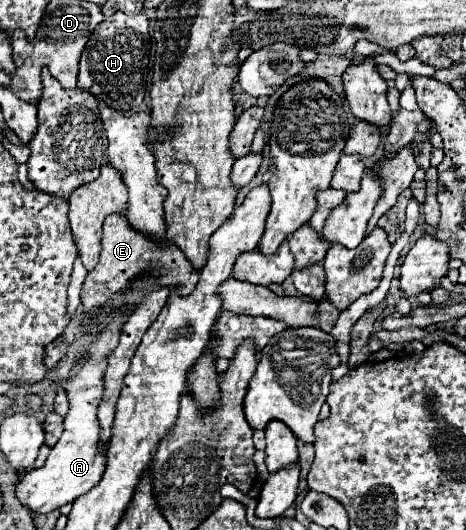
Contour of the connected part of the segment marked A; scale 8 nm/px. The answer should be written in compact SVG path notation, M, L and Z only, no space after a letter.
M117 310L107 318L105 330L95 336L95 342L87 346L87 358L81 360L73 368L73 376L67 380L67 398L69 398L69 414L65 418L65 432L59 438L59 442L51 448L51 454L47 462L41 468L25 472L25 476L17 484L17 498L19 502L37 514L49 514L53 510L59 510L65 504L75 502L81 494L89 492L103 476L105 468L105 450L97 450L99 440L99 424L97 424L97 404L101 402L103 392L103 372L105 372L105 360L107 354L117 346L119 330L127 316Z

